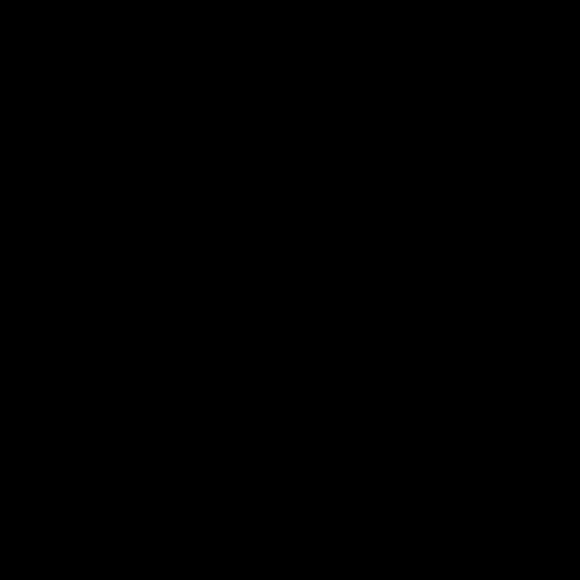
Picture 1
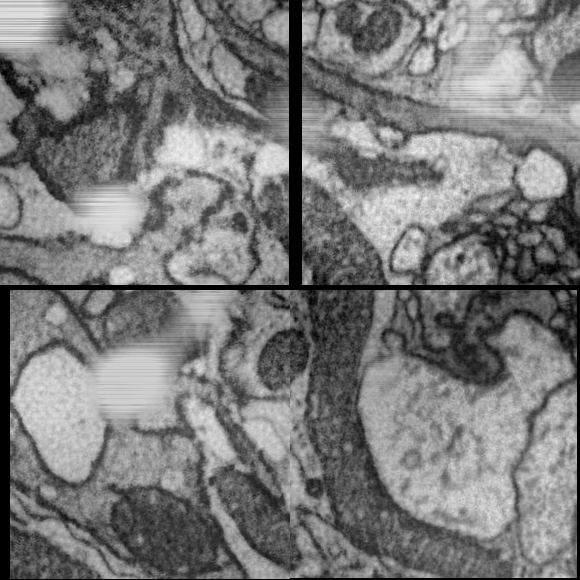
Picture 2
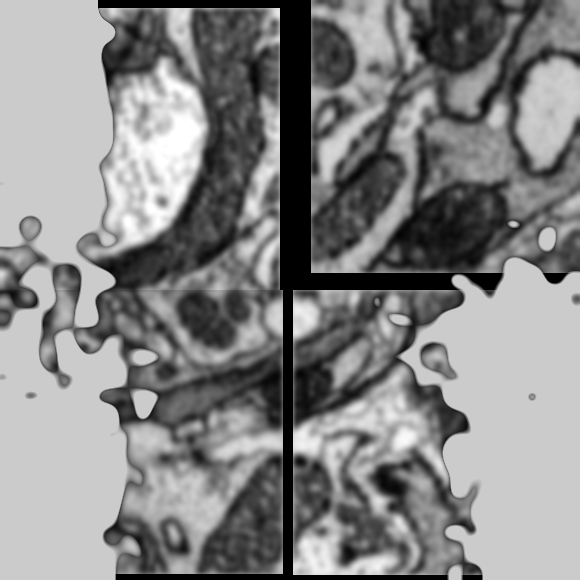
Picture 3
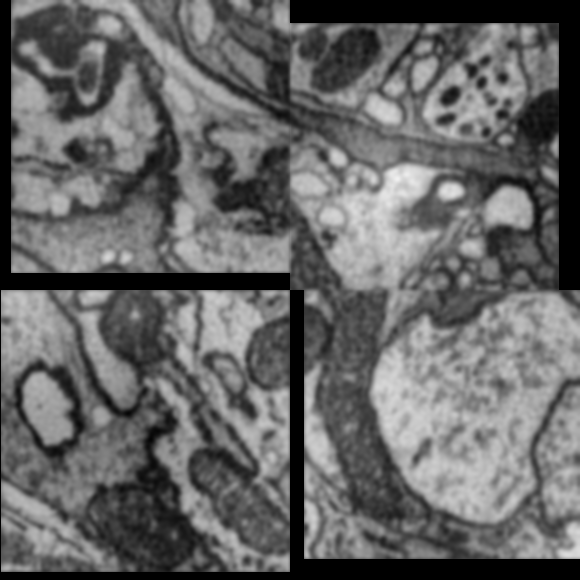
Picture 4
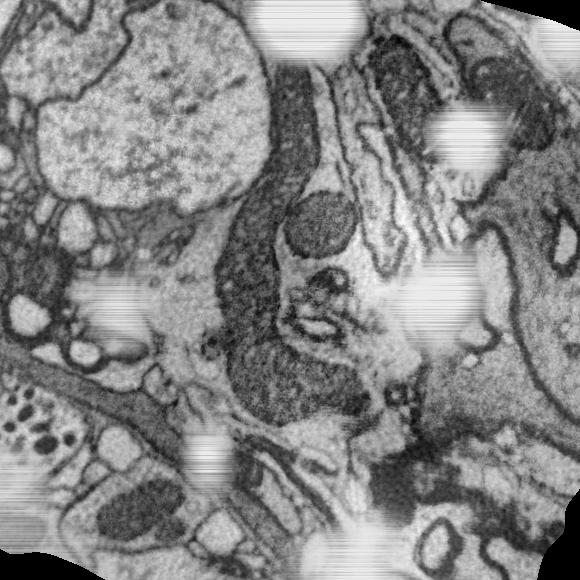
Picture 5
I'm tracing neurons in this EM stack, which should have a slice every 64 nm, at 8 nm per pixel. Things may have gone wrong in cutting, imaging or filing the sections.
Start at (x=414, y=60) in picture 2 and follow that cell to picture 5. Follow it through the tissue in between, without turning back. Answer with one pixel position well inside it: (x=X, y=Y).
(x=97, y=470)

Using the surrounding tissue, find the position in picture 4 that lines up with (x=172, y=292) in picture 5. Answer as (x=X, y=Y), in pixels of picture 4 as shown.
(x=381, y=276)

